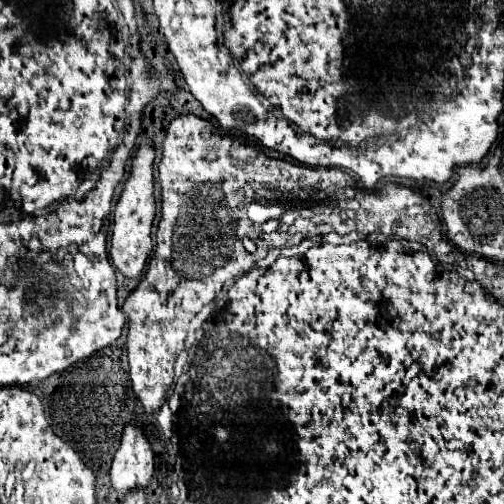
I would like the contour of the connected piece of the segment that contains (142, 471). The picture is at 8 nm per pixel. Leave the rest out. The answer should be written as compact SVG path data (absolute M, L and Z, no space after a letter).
M127 423L121 435L121 447L117 449L111 465L111 483L123 499L127 493L143 487L147 489L153 477L153 451L151 443L137 423Z

